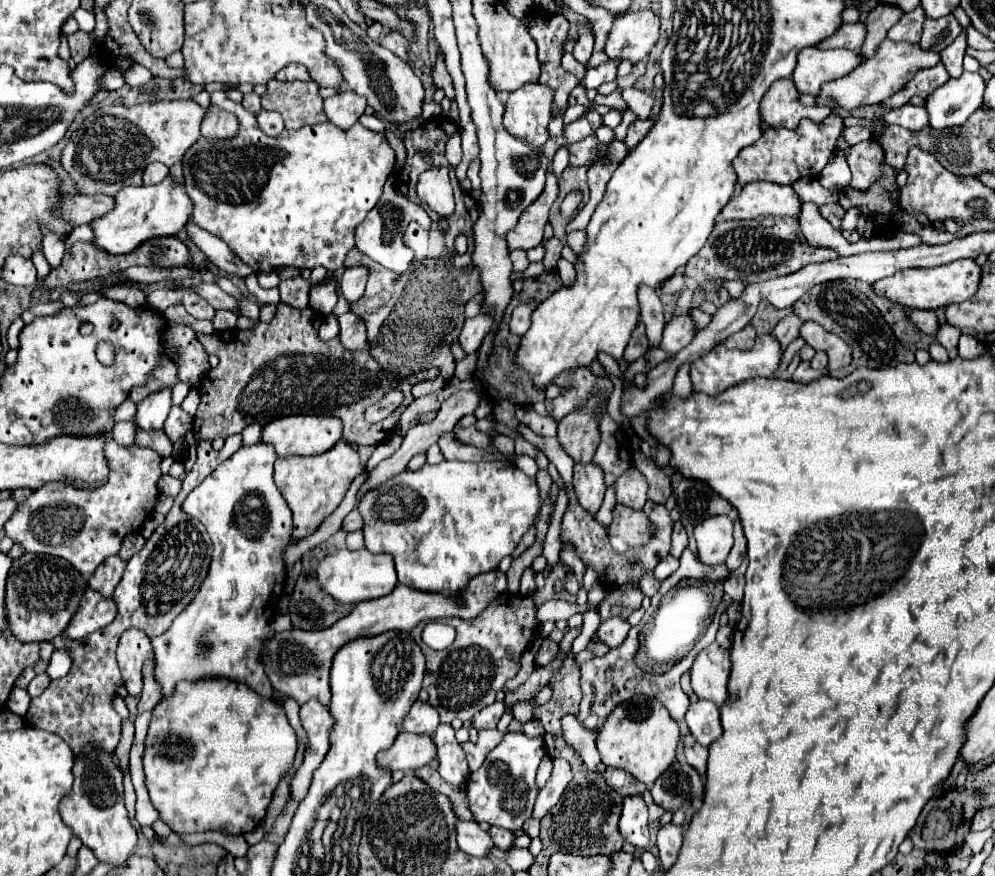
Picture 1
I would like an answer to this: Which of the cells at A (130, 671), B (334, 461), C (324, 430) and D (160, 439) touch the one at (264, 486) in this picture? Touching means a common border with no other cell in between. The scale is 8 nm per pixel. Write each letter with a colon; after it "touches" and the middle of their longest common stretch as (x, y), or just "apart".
A: touches (152, 648)
B: touches (283, 498)
C: touches (270, 446)
D: apart

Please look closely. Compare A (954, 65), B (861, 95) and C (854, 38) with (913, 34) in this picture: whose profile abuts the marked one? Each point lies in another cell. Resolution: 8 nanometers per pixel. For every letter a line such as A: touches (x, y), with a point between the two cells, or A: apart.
A: apart
B: touches (901, 40)
C: apart

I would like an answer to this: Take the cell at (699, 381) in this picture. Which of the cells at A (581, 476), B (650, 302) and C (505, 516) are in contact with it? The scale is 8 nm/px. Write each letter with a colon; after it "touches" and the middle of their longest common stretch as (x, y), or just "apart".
A: apart
B: apart
C: apart

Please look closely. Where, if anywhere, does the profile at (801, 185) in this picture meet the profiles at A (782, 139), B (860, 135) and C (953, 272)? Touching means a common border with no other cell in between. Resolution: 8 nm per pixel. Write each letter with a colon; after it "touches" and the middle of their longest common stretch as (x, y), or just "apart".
A: touches (803, 177)
B: apart
C: apart

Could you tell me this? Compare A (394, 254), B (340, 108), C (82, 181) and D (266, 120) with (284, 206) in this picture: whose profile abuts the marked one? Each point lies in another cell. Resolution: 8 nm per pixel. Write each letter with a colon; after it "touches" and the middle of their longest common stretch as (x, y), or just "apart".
A: touches (370, 209)
B: touches (340, 127)
C: touches (188, 148)
D: touches (264, 131)

